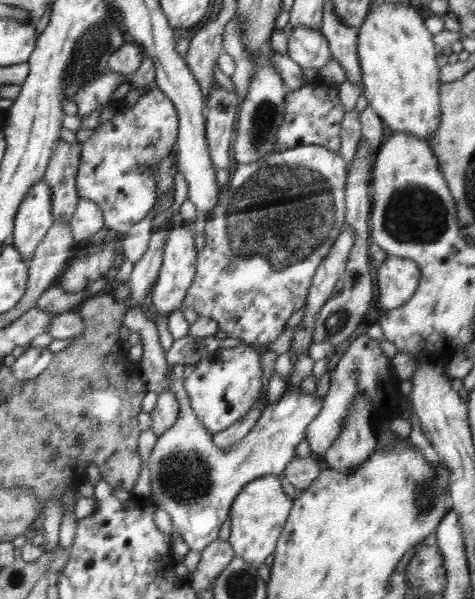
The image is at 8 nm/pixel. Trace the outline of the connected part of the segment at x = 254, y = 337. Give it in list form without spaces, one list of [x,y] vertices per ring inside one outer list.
[[[320,145],[274,151],[256,162],[238,165],[207,219],[206,246],[198,253],[196,275],[182,307],[215,320],[219,330],[246,345],[264,348],[274,342],[285,330],[288,318],[304,307],[318,266],[344,229],[347,169],[339,151]]]

